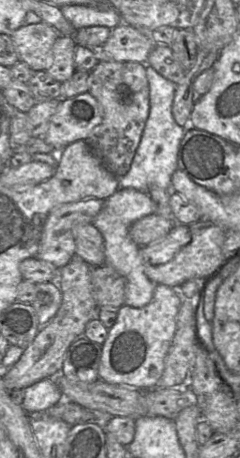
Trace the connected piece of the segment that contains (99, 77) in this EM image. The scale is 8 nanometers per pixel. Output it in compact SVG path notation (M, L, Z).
M101 59L90 71L88 92L98 102L102 121L85 141L101 163L117 177L129 171L149 116L150 92L146 66L134 61Z

